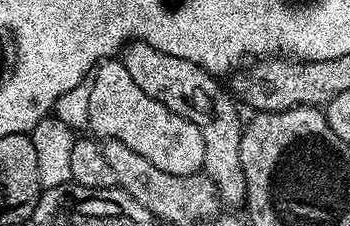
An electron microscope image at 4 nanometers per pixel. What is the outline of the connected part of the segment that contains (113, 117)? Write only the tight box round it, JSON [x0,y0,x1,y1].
[86,57,205,175]

